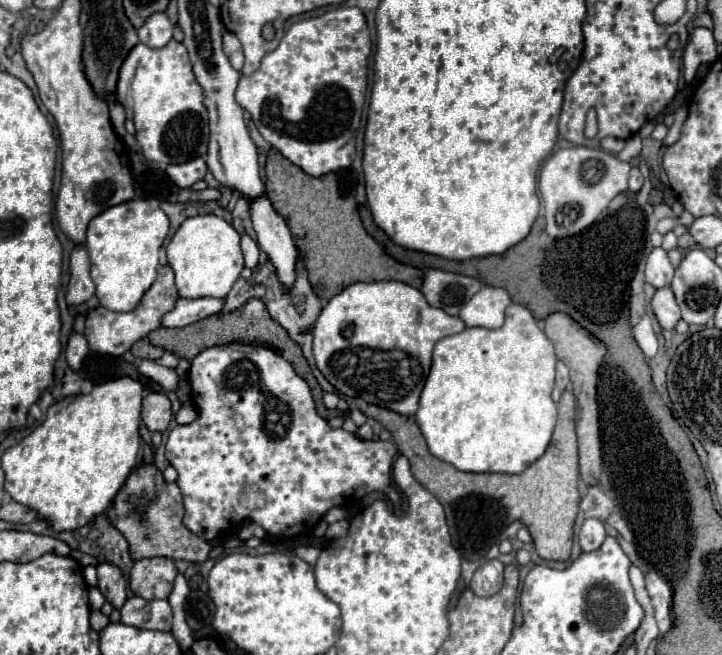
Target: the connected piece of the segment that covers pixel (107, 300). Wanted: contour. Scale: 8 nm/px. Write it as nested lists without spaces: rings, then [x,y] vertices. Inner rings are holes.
[[[131,199],[95,215],[87,227],[85,247],[91,257],[91,277],[99,303],[113,311],[133,311],[143,293],[153,285],[159,249],[169,233],[169,217],[151,209],[147,199]]]

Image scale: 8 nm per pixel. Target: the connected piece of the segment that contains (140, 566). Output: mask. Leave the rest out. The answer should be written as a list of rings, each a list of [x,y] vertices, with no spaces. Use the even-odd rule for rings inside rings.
[[[169,557],[141,559],[133,565],[129,585],[131,591],[143,599],[167,599],[177,577],[175,561]]]

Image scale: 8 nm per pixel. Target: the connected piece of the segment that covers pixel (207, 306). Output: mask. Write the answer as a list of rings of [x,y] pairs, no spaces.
[[[197,297],[197,299],[179,299],[175,309],[163,317],[163,327],[185,327],[189,323],[201,321],[209,315],[221,313],[225,299],[217,297]]]

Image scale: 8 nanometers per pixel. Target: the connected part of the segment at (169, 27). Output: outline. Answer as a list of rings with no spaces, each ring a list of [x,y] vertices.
[[[157,11],[145,19],[145,23],[137,29],[139,41],[149,47],[163,47],[173,37],[173,23],[169,21],[167,13]]]

